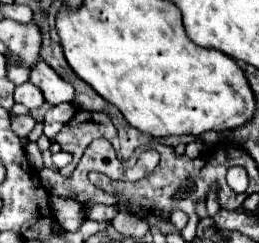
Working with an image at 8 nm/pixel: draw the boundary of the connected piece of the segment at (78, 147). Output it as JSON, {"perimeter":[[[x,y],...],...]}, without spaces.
{"perimeter":[[[105,114],[105,120],[107,120],[109,124],[93,122],[93,120],[79,122],[79,118],[73,116],[73,118],[61,128],[61,132],[55,136],[55,142],[61,146],[61,150],[73,154],[73,162],[59,170],[61,176],[69,178],[69,176],[73,174],[73,170],[75,170],[81,154],[83,154],[85,148],[91,144],[91,140],[95,140],[95,138],[111,138],[111,134],[115,134],[113,122],[111,122],[111,118],[109,118],[107,114]]]}

